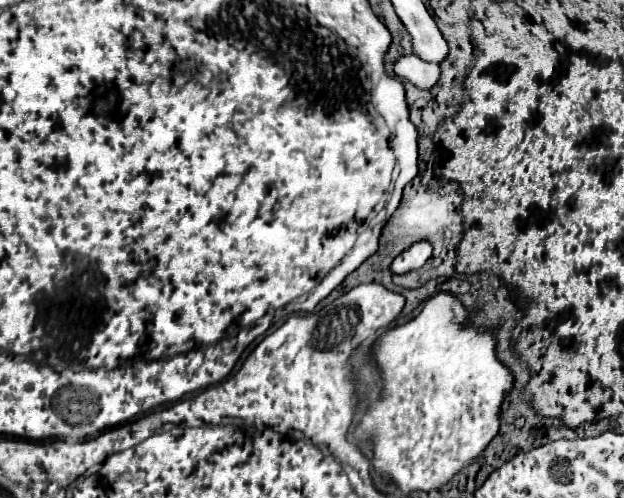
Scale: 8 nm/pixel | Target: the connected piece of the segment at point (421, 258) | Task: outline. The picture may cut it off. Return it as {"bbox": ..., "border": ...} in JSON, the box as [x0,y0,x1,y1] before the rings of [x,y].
{"bbox":[390,242,432,274],"border":[[[416,242],[408,250],[404,250],[400,256],[396,256],[390,264],[392,274],[406,274],[412,270],[418,270],[426,264],[426,260],[432,254],[432,246],[428,242]]]}

